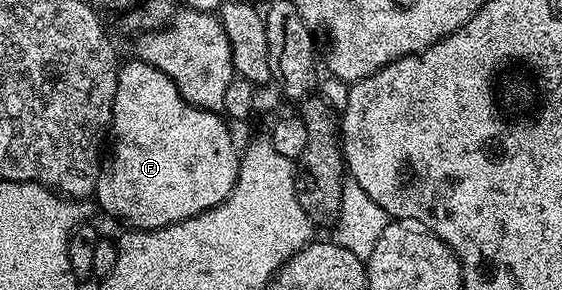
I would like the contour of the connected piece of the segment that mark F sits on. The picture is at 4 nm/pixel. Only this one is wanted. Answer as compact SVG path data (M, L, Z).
M133 59L125 65L123 62L116 71L110 126L112 154L109 157L107 154L100 166L95 204L99 208L101 205L114 220L121 221L129 230L161 229L218 207L218 203L225 201L230 191L234 191L240 170L240 153L232 142L227 124L229 122L220 113L211 113L183 101L170 77L148 61Z

